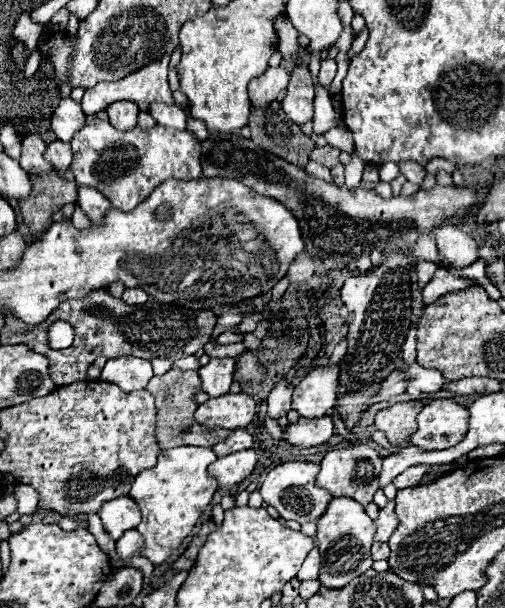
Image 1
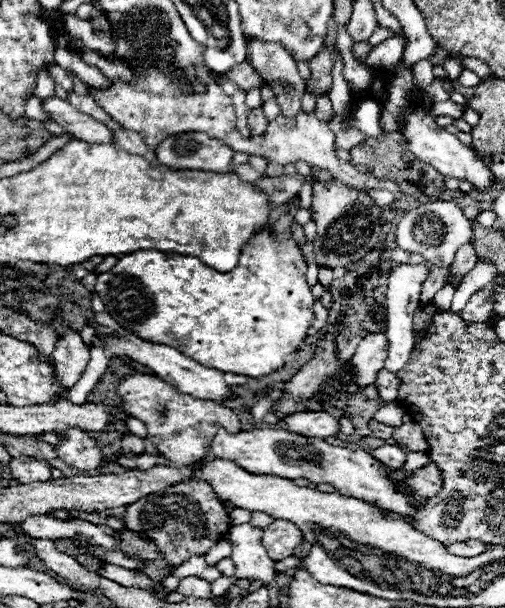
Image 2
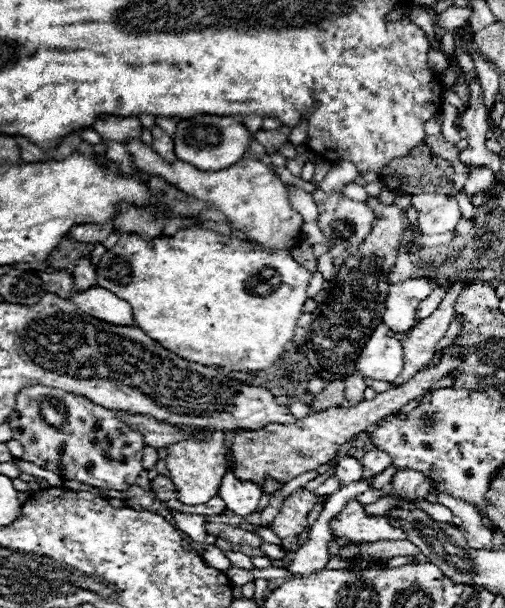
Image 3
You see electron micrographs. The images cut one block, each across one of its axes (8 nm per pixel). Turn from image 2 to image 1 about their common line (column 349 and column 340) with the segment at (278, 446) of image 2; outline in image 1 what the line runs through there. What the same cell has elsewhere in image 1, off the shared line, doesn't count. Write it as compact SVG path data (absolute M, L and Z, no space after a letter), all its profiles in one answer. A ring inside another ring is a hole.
M366 444L352 446L352 448L340 448L328 452L320 462L320 474L316 478L316 484L330 490L332 496L346 496L362 502L362 506L372 502L374 492L378 490L378 476L382 468L382 458L378 452Z

